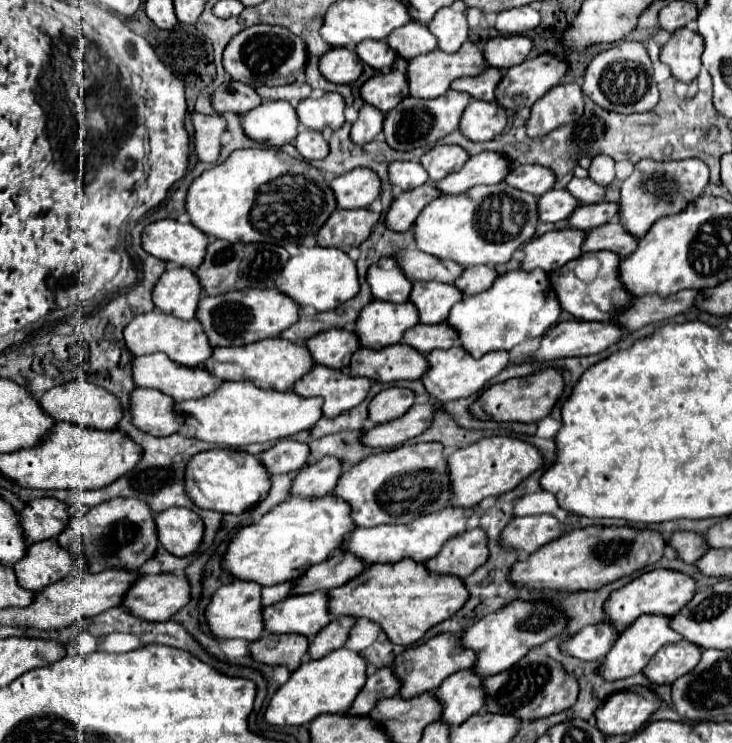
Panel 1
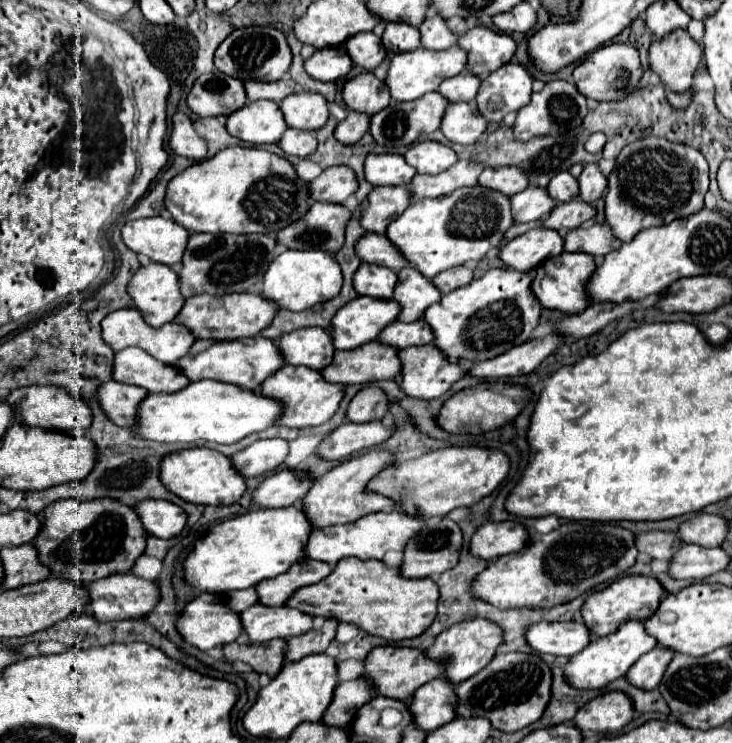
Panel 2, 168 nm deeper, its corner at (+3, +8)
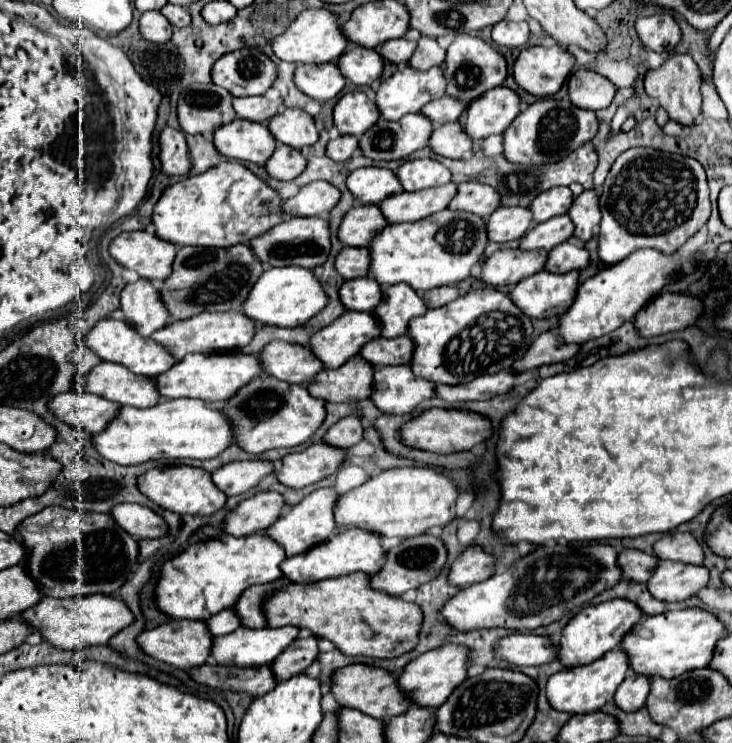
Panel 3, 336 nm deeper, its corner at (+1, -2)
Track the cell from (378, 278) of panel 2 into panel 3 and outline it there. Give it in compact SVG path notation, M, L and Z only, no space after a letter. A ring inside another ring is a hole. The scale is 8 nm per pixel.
M370 276L346 280L340 288L340 298L348 310L374 312L374 306L382 300L382 286L378 286Z

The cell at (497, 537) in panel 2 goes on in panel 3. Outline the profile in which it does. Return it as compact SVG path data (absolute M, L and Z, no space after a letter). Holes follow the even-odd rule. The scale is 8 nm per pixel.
M478 544L468 546L454 560L448 580L450 580L450 584L462 586L462 588L468 584L482 582L494 574L494 564L496 564L496 558L492 554L488 554L482 546L478 546Z

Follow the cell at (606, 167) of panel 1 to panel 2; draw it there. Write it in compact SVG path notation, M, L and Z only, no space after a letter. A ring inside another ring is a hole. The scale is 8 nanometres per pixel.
M586 164L578 182L580 182L580 200L588 204L596 202L604 194L608 184L606 176L598 170L598 164Z

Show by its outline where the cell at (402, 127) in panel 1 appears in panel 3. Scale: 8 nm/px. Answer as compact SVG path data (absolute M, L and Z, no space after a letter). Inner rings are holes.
M406 114L398 122L378 120L362 138L360 150L372 160L398 160L422 150L434 126L424 114Z

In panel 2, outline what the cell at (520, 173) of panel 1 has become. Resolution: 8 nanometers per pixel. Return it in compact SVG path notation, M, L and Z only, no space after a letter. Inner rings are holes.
M484 168L478 176L478 184L490 190L496 190L504 196L514 196L528 188L528 180L524 180L524 172L520 168Z

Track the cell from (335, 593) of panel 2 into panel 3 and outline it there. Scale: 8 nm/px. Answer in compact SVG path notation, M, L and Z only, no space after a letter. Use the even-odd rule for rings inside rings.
M346 574L342 578L320 580L314 584L290 584L274 592L266 600L268 626L310 628L318 638L336 644L348 656L396 658L410 652L418 644L418 626L422 626L422 610L416 602L374 590L368 574Z

